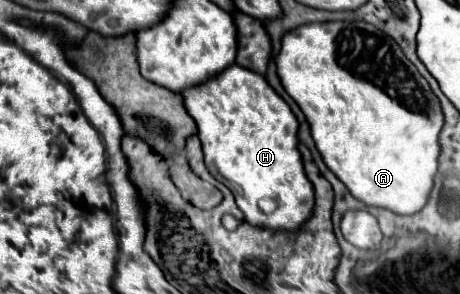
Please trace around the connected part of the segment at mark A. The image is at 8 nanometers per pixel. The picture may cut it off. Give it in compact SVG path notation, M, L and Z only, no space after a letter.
M326 21L326 23L314 23L314 25L300 25L300 29L292 29L282 37L282 47L280 47L278 55L274 57L274 63L276 63L276 73L282 81L282 87L302 109L302 113L310 125L310 133L316 143L316 149L320 151L324 163L350 189L350 193L356 199L360 199L366 205L384 207L394 213L400 213L400 215L412 215L426 205L428 195L434 185L434 175L438 171L438 155L440 155L438 135L444 125L444 115L440 111L440 103L438 103L436 95L432 93L430 85L418 73L418 69L406 59L406 55L402 53L402 49L396 45L396 41L392 37L386 37L384 31L380 31L378 27L368 25L364 21Z

